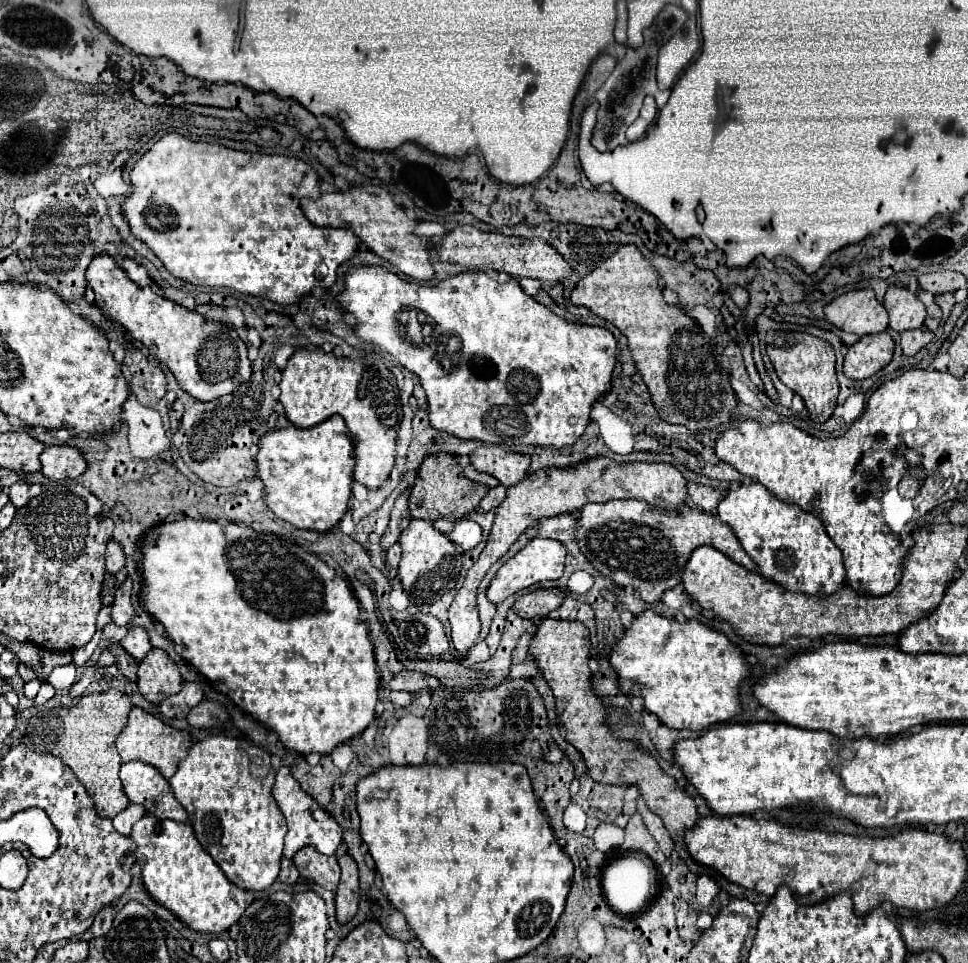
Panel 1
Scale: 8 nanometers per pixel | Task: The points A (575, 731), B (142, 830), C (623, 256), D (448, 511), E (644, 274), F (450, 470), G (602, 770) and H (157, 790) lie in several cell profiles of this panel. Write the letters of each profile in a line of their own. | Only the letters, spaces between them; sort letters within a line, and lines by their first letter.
A G
B
C E
D F
H

